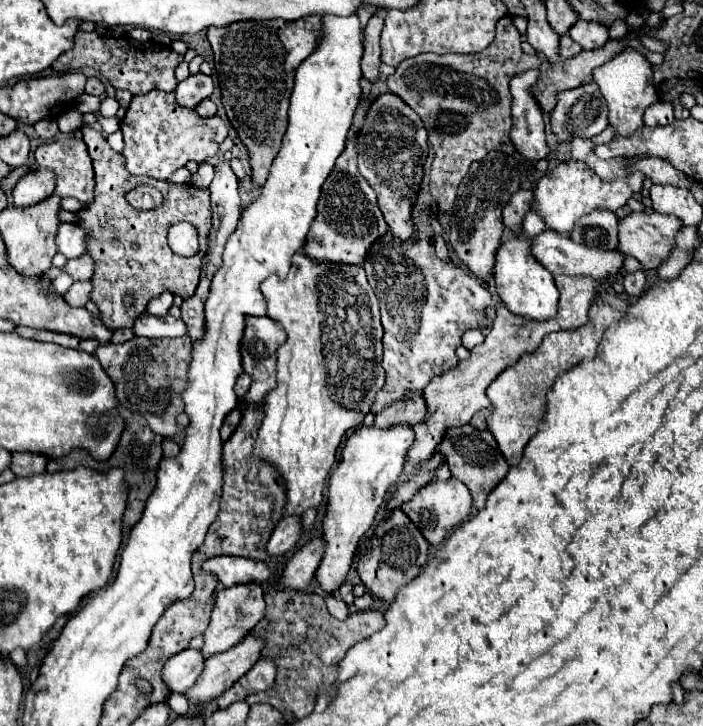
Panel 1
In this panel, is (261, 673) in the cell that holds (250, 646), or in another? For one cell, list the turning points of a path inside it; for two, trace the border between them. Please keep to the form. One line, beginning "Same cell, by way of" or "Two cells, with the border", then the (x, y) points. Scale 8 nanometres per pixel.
Two cells, with the border (217, 699), (234, 682), (237, 682), (246, 672), (249, 672), (261, 657)

